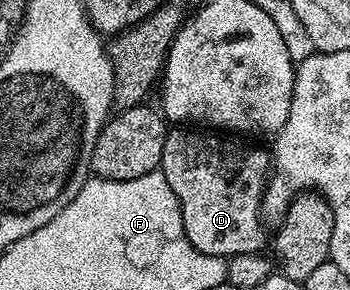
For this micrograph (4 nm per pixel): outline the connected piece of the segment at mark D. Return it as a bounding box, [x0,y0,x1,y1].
[158,127,273,259]

